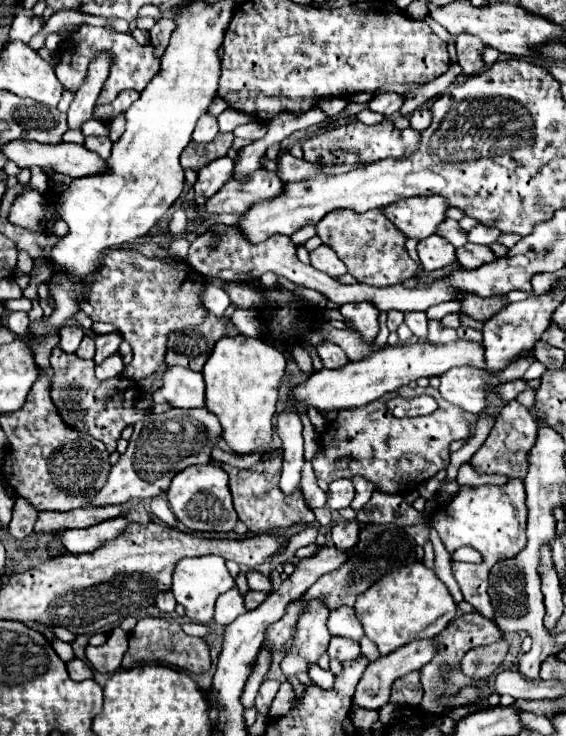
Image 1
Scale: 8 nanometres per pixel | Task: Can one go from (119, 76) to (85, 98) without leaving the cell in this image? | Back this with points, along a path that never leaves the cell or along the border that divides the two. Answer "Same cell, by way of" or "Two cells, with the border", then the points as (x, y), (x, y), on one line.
Two cells, with the border (106, 52), (112, 55), (113, 61), (111, 69), (108, 71), (107, 81), (104, 81), (103, 89), (101, 90), (99, 99), (97, 100), (96, 104)

